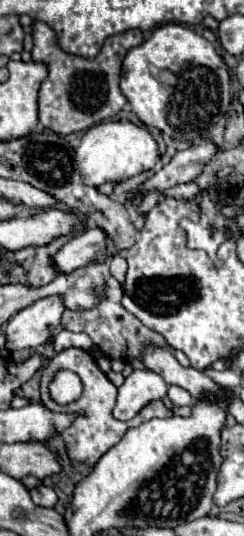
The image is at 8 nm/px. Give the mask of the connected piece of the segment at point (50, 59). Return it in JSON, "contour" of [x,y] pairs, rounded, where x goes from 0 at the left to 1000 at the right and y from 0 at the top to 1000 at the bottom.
{"contour":[[[168,39],[135,43],[135,80],[135,114],[184,118],[201,129],[201,140],[160,166],[160,226],[193,241],[242,252],[348,244],[430,222],[471,218],[520,192],[512,177],[488,166],[496,118],[529,91],[586,80],[586,62],[570,54],[537,54],[447,69],[389,110],[340,110],[258,99],[225,80],[217,54]]]}

